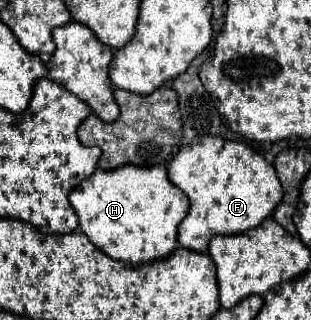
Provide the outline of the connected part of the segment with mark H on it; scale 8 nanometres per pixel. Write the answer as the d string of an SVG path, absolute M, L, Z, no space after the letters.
M120 166L108 172L98 168L70 192L70 204L78 214L80 230L94 246L110 258L132 264L146 264L170 256L178 248L178 224L188 214L188 198L168 180L164 166Z

